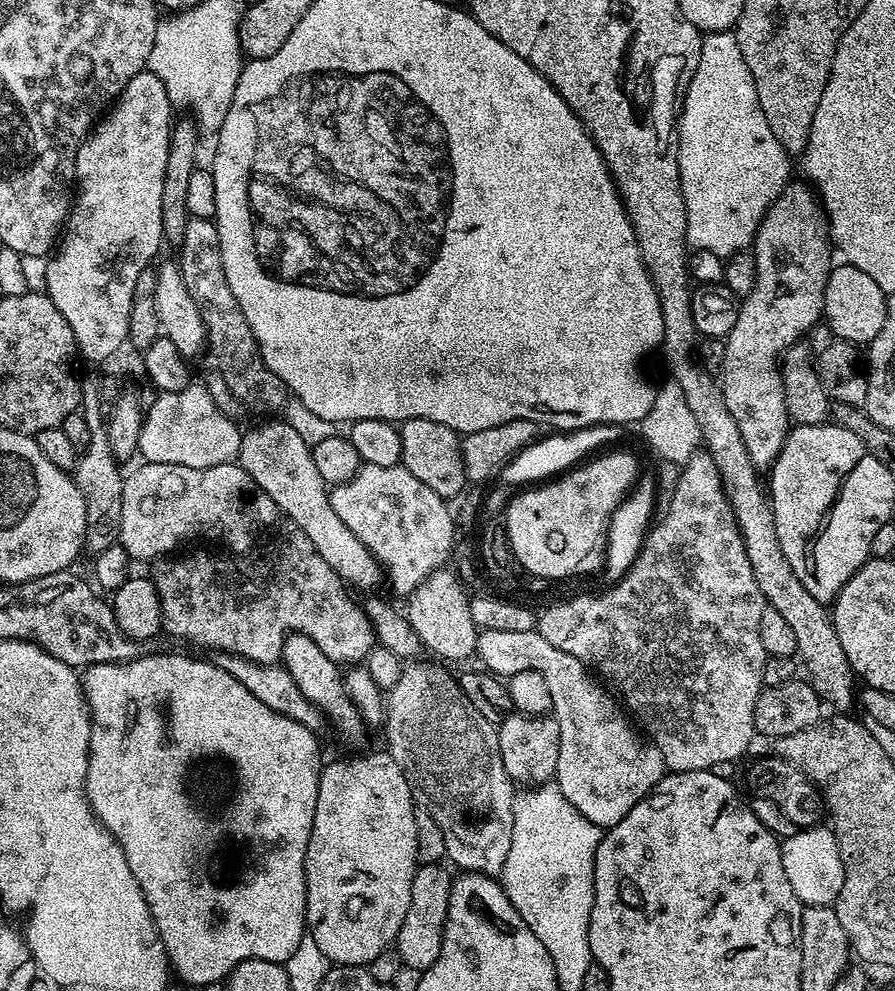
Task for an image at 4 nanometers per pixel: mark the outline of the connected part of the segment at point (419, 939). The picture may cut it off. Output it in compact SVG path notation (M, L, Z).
M428 862L417 867L410 890L410 906L406 909L406 918L402 918L402 926L396 935L394 952L399 963L403 967L405 964L406 967L413 968L416 974L423 974L427 968L434 966L434 962L438 962L438 954L442 950L442 934L448 921L454 880L448 877L446 869L438 866L437 863Z

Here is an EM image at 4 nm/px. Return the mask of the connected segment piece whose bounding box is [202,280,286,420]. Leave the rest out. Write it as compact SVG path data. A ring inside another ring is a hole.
M220 280L220 290L216 290L214 320L204 320L204 325L208 331L208 339L206 341L206 355L203 357L203 360L205 360L202 384L208 393L208 397L218 406L220 413L232 418L245 416L248 420L254 419L255 416L264 416L260 418L275 417L277 415L275 412L284 404L286 390L277 380L276 375L265 366L264 360L260 357L260 348L256 344L256 339L246 322L246 318L238 306L234 294L230 294L230 286L222 284L222 280Z

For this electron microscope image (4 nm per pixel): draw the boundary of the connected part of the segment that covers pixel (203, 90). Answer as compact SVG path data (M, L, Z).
M226 5L217 8L203 8L197 6L190 11L173 15L172 20L164 19L156 25L154 50L150 61L150 70L166 88L166 94L173 109L189 108L191 119L206 133L219 133L222 122L232 105L236 87L240 82L240 75L246 67L246 56L240 47L240 20L238 12Z

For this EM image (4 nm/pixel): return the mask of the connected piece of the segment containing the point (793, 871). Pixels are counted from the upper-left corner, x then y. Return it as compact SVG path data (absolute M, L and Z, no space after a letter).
M815 826L787 836L781 843L780 857L790 888L803 907L825 908L835 905L845 882L845 868L841 860L837 838L831 827Z

